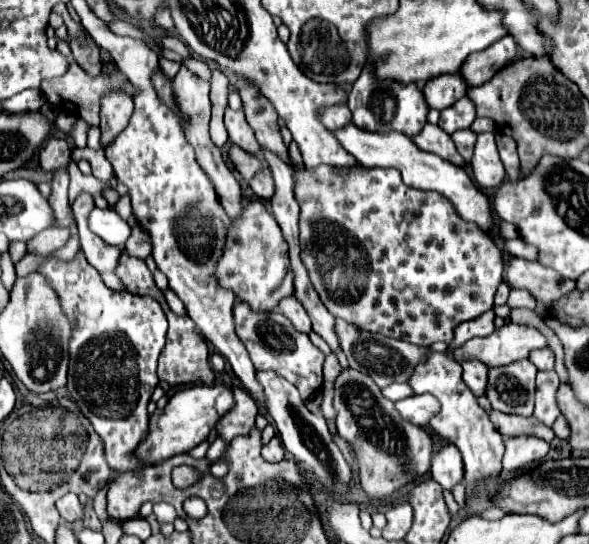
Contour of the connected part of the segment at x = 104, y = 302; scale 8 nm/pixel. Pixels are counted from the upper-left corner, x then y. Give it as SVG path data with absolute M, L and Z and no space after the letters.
M83 252L71 262L45 260L37 270L51 280L67 318L75 324L69 348L69 396L101 436L111 468L117 472L143 468L133 450L147 434L147 404L153 388L159 384L157 358L167 334L167 318L159 302L151 296L107 288Z

